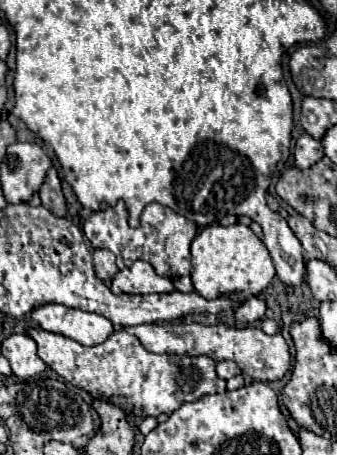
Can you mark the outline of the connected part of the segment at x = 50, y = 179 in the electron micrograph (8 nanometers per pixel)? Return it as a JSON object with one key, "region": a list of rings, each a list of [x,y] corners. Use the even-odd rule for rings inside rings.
{"region":[[[51,167],[47,171],[47,177],[39,189],[39,195],[41,195],[43,207],[49,207],[49,211],[53,211],[53,215],[61,215],[61,217],[67,215],[67,203],[65,203],[65,197],[61,191],[61,181],[57,177],[55,167]]]}

